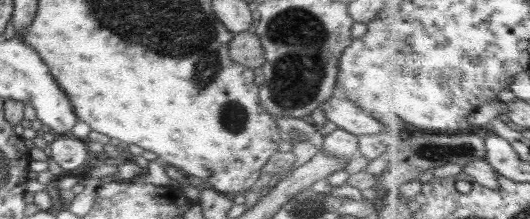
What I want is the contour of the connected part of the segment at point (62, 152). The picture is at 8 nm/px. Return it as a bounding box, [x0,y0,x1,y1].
[48,135,93,174]

